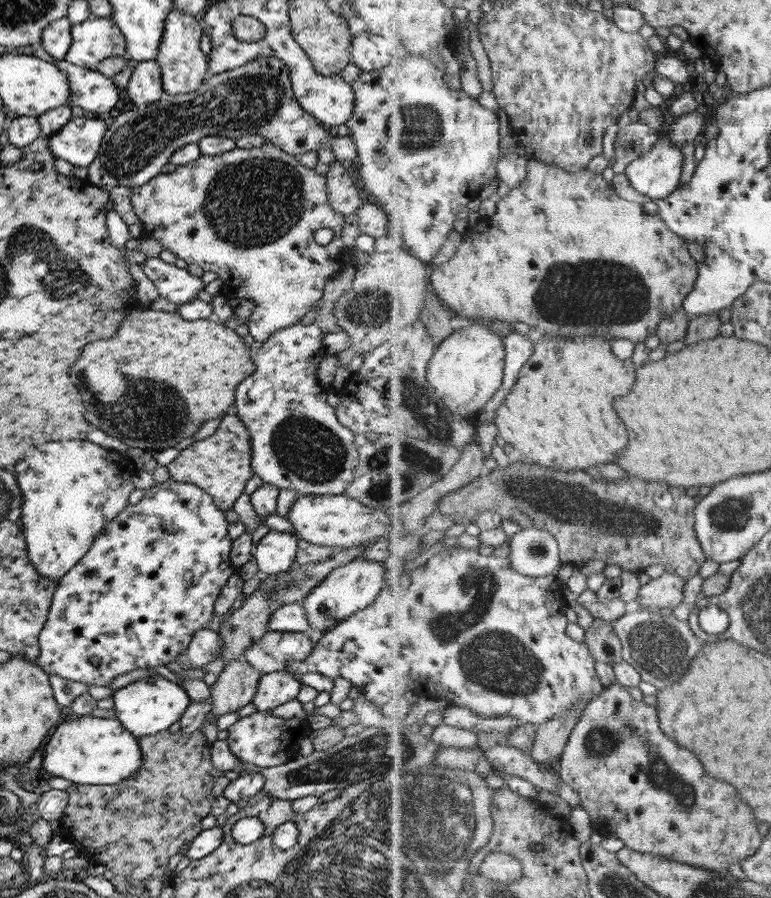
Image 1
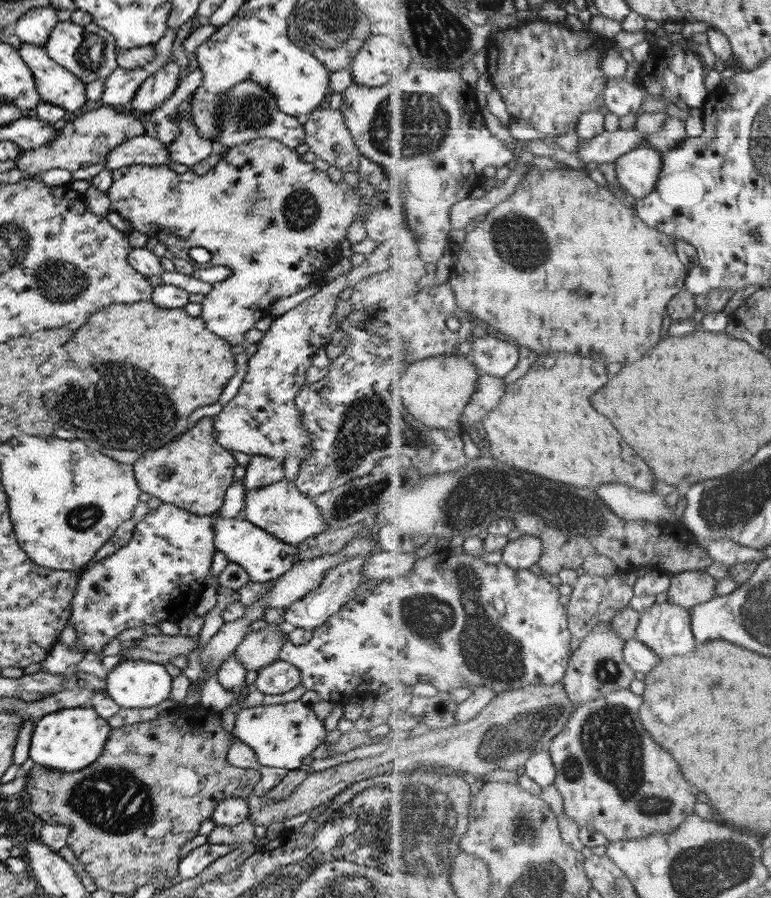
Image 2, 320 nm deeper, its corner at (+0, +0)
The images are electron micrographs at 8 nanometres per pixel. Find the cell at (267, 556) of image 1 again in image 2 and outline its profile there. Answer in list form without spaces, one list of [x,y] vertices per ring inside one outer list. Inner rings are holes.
[[[216,513],[211,515],[214,515],[212,518],[214,550],[224,554],[228,562],[238,564],[253,583],[275,580],[302,560],[297,545],[285,544],[241,517],[230,519]]]

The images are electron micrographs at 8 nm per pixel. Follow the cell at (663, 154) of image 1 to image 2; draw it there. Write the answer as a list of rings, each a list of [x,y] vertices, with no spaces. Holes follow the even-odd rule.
[[[639,146],[616,160],[617,178],[634,199],[645,198],[656,190],[662,173],[662,151]]]

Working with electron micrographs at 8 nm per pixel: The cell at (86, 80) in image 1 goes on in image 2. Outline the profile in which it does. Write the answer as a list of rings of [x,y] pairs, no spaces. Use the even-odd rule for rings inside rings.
[[[21,43],[17,48],[17,52],[19,58],[21,58],[25,66],[31,71],[39,102],[57,106],[66,113],[73,113],[73,111],[83,106],[86,101],[84,83],[76,76],[73,76],[68,70],[65,70],[62,66],[59,66],[59,64],[53,62],[45,54],[43,46]]]

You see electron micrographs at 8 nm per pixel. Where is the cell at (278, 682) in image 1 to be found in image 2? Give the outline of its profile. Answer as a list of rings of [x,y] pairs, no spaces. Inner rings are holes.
[[[275,659],[256,670],[251,688],[263,694],[283,694],[300,682],[299,671],[291,663]]]

